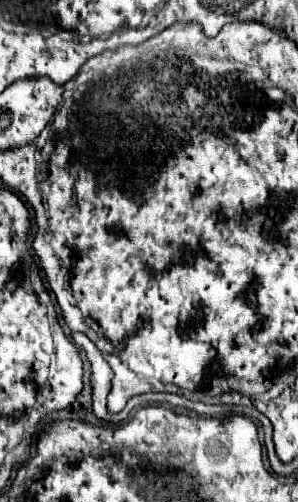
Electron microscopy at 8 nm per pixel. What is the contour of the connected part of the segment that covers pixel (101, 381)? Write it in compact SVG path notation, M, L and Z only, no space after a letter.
M74 332L74 342L86 352L90 364L92 364L92 386L94 386L94 414L100 418L100 420L106 420L106 422L112 422L112 424L118 424L122 420L128 418L130 410L138 404L138 402L128 402L126 408L122 412L118 412L116 416L110 416L108 408L106 408L106 396L110 392L110 386L112 386L112 370L108 366L108 362L102 358L100 350L96 348L96 344L82 332Z

